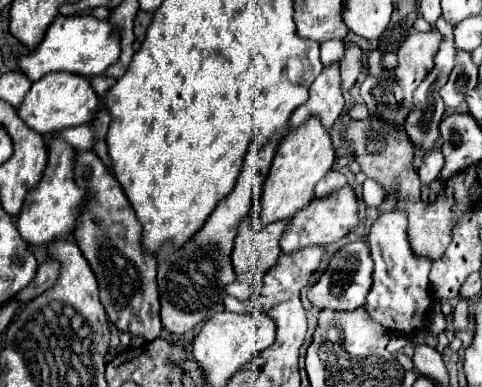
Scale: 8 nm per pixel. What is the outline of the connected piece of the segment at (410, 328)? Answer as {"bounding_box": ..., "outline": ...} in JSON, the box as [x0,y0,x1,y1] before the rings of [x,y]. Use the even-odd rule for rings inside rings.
{"bounding_box":[364,209,432,333],"outline":[[[398,209],[382,213],[374,223],[368,233],[368,245],[370,245],[370,255],[374,259],[374,273],[372,273],[372,289],[366,297],[364,309],[370,313],[370,317],[386,327],[388,331],[396,333],[414,333],[422,329],[426,311],[432,303],[430,293],[428,293],[428,273],[430,273],[430,261],[416,257],[408,245],[406,233],[408,231],[408,221],[404,213]],[[422,311],[422,319],[414,319],[416,313]]]}

